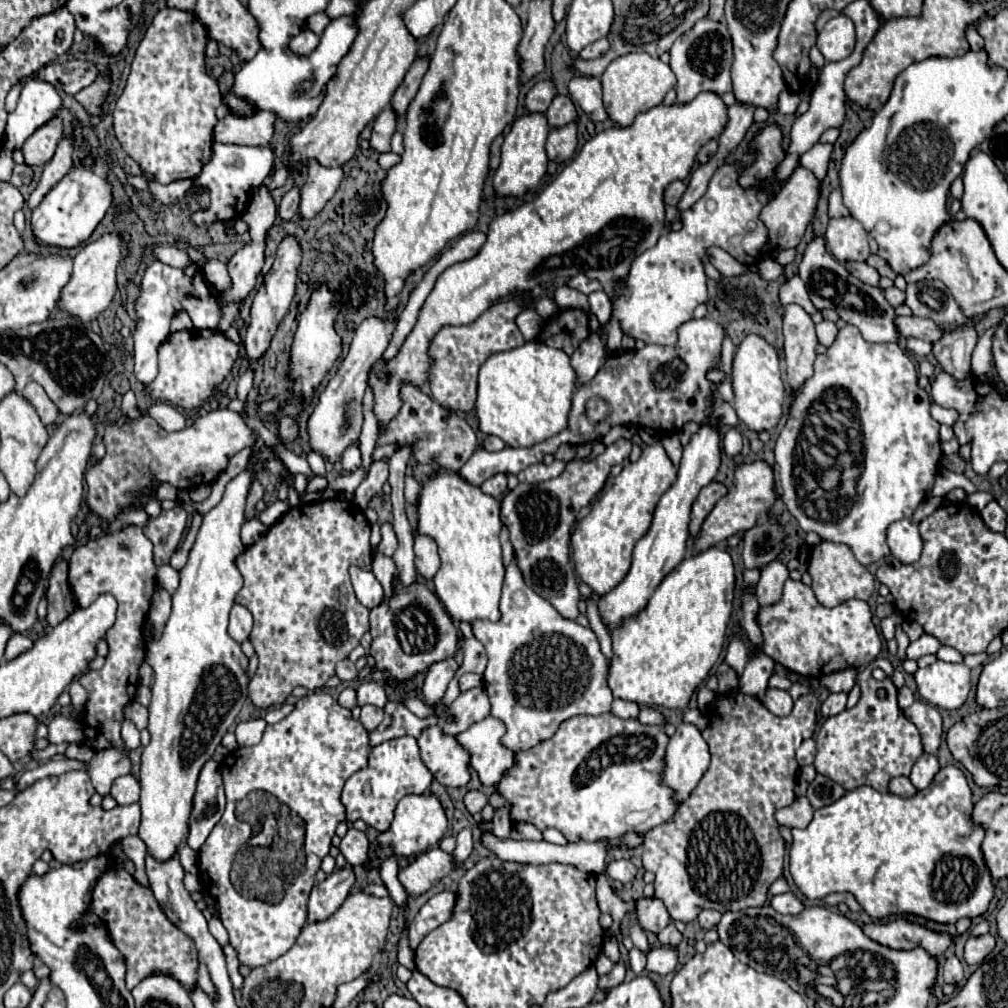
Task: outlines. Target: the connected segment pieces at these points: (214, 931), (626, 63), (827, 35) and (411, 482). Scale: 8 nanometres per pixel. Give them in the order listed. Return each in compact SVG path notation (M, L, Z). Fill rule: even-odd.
M213 917L213 919L209 921L209 931L211 931L211 935L213 935L217 941L221 941L221 945L227 945L227 931L225 931L225 927L223 927L223 923L221 923L219 917Z
M627 53L617 57L609 63L605 73L601 75L603 85L603 105L609 115L609 119L621 127L629 127L635 119L635 115L653 109L663 101L669 89L673 89L677 83L673 71L663 61L645 55L645 53Z
M837 15L827 21L823 31L817 35L817 47L827 63L841 61L851 55L855 47L855 27L845 19L845 15Z
M407 475L405 477L405 501L411 503L411 505L417 505L419 491L421 491L421 485L411 475Z

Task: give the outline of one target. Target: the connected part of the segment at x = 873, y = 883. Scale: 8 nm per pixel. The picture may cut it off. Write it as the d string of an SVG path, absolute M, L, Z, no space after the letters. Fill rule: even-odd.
M943 767L933 785L925 791L919 791L917 795L909 797L909 799L903 799L899 795L891 795L891 793L879 793L875 791L873 787L857 787L853 791L847 791L839 801L831 803L831 805L825 805L821 809L815 811L813 815L813 821L805 827L805 829L791 829L791 835L793 835L793 843L791 843L791 849L789 849L789 873L795 881L795 885L799 887L799 891L807 897L807 899L823 899L825 895L829 893L853 893L857 903L863 907L863 911L871 917L887 917L887 915L905 915L905 913L911 913L911 915L921 915L925 919L931 919L931 921L937 921L937 923L957 923L961 917L979 917L981 913L987 911L991 899L993 899L993 881L991 881L991 875L987 871L987 867L983 867L983 859L981 859L981 839L983 839L983 831L981 827L977 827L973 821L971 821L971 811L973 811L973 803L971 803L971 789L967 785L967 779L963 775L961 769L957 767ZM961 863L971 863L971 867L961 867Z

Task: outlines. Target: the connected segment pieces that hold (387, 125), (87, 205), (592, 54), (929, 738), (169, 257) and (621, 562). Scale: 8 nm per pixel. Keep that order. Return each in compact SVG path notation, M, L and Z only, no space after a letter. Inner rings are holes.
M387 107L379 113L379 117L373 123L373 135L371 135L371 147L377 153L387 153L389 151L389 143L391 143L391 135L397 129L397 113Z
M83 159L79 167L73 167L51 191L41 205L31 213L31 231L39 245L71 249L87 241L99 221L105 217L111 205L111 185L107 179L97 177L91 169L93 159Z
M599 39L599 41L587 45L583 51L579 51L577 59L597 59L597 57L601 57L607 49L609 49L609 41L607 41L607 39Z
M915 701L909 709L905 709L905 715L915 723L915 727L919 729L921 737L923 737L923 749L925 753L937 753L939 743L941 743L941 715L939 711L923 701Z
M153 247L149 253L171 267L185 267L185 263L189 263L189 259L191 259L187 253L175 249L175 247Z
M659 441L643 447L641 457L635 463L625 465L621 475L613 479L611 487L597 495L591 513L577 521L575 531L571 533L577 581L589 585L593 593L605 595L627 575L633 547L647 533L655 505L659 497L673 485L675 477L677 469Z

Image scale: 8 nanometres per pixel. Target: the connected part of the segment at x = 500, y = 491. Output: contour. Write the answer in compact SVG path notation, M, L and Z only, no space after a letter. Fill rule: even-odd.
M497 473L493 475L491 479L487 479L483 485L481 485L481 491L495 497L495 499L501 499L505 493L507 493L507 477L503 473Z

